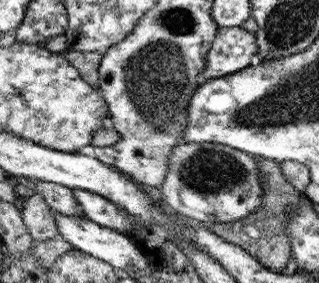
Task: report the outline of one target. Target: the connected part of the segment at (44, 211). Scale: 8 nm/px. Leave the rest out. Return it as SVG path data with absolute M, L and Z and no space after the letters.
M32 195L26 199L22 209L22 218L33 239L46 241L59 235L53 209L45 203L42 195Z

